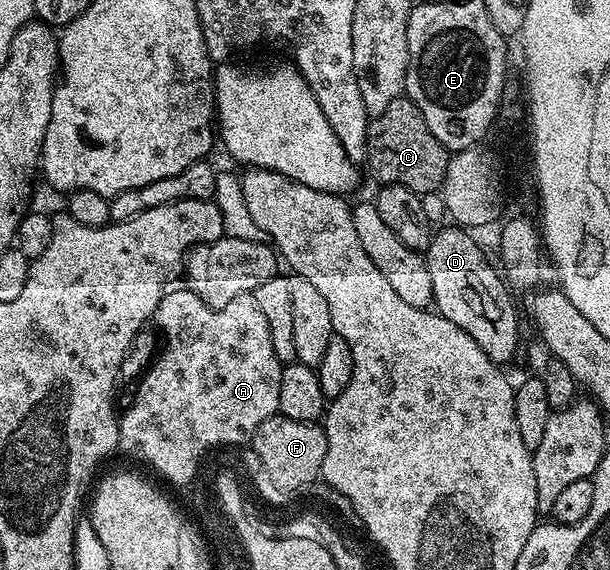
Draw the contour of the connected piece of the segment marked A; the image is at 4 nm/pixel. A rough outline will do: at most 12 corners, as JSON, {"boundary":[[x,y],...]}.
{"boundary":[[252,293],[162,296],[120,448],[182,484],[278,416]]}

